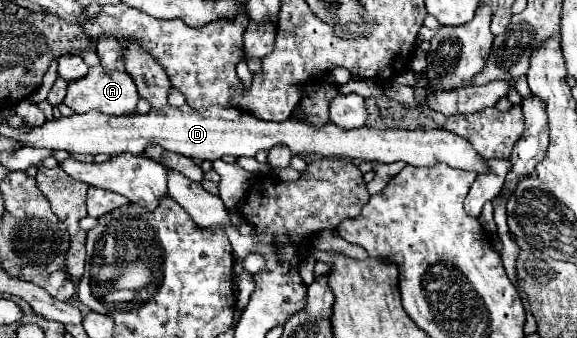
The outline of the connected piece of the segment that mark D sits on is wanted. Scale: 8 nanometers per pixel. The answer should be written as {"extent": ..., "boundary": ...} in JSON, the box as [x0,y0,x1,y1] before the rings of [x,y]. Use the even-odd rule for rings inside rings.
{"extent":[20,105,486,173],"boundary":[[[166,105],[162,109],[152,109],[146,115],[140,113],[124,113],[120,117],[104,115],[104,113],[84,113],[72,117],[60,117],[58,121],[46,121],[42,127],[32,127],[30,133],[22,135],[20,141],[28,147],[46,147],[46,149],[64,149],[68,153],[106,153],[110,157],[120,153],[142,155],[148,145],[160,145],[168,151],[192,157],[192,159],[208,159],[216,161],[224,155],[234,157],[254,157],[262,149],[272,149],[274,145],[286,145],[294,155],[318,153],[322,157],[350,157],[364,159],[374,163],[394,163],[404,161],[414,167],[430,167],[434,163],[446,163],[458,169],[470,169],[476,173],[486,173],[486,163],[482,157],[474,153],[474,147],[444,129],[434,131],[400,131],[400,129],[368,129],[360,127],[354,131],[336,129],[336,125],[324,125],[320,129],[296,121],[294,117],[282,123],[260,121],[248,113],[242,113],[236,107],[204,107],[192,109],[190,105],[172,107]]]}

